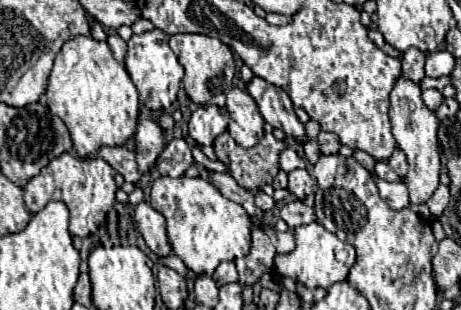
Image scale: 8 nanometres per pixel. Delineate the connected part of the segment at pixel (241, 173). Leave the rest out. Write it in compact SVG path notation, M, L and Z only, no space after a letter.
M228 132L214 140L214 152L218 160L228 164L234 180L252 194L258 192L260 184L272 184L280 170L278 156L282 150L286 150L286 144L276 140L274 134L264 134L262 140L252 148L238 146Z

